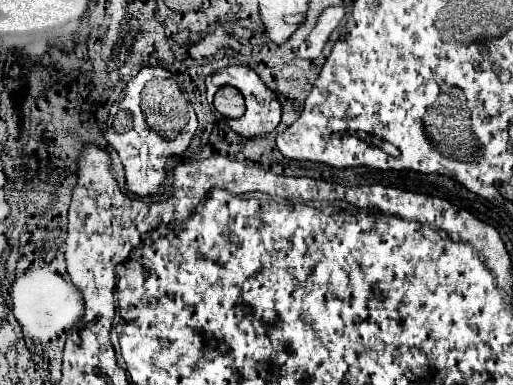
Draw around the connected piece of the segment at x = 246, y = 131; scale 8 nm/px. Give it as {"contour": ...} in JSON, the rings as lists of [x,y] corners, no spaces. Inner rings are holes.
{"contour":[[[226,67],[226,69],[206,77],[208,103],[212,103],[214,93],[220,87],[224,87],[224,85],[236,87],[246,99],[246,113],[240,119],[226,119],[226,123],[228,123],[228,127],[232,131],[236,131],[242,137],[258,137],[258,135],[268,135],[268,133],[272,133],[278,127],[278,123],[280,123],[280,101],[278,101],[278,95],[272,93],[250,67]]]}

